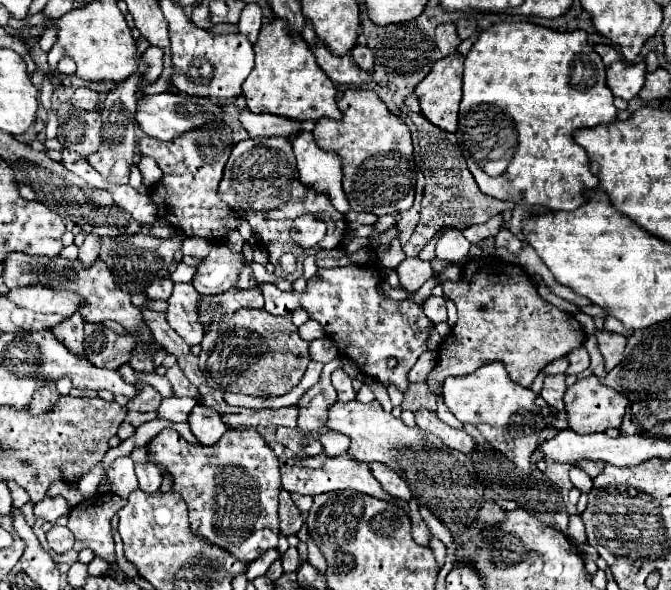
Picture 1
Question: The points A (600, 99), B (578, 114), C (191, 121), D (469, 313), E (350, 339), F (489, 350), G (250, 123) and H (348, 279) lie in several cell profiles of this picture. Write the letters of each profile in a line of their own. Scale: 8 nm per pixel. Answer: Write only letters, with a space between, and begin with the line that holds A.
A B
C
D F
E H
G

